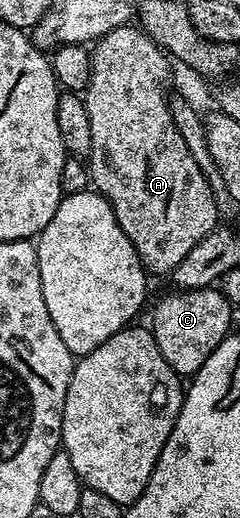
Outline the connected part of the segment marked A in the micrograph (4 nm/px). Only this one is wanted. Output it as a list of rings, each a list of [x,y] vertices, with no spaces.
[[[126,26],[124,28],[116,28],[111,30],[100,40],[96,41],[91,48],[91,59],[93,69],[89,75],[89,86],[83,93],[83,99],[87,106],[87,119],[91,121],[91,150],[87,157],[87,167],[89,170],[89,179],[92,187],[101,195],[107,198],[107,202],[115,210],[115,218],[119,222],[119,226],[123,226],[123,234],[127,234],[127,238],[131,238],[131,246],[135,246],[135,250],[141,259],[141,265],[145,268],[146,273],[165,272],[172,273],[175,266],[179,266],[179,262],[183,262],[183,258],[187,258],[187,254],[191,254],[191,250],[204,238],[207,233],[212,232],[218,227],[219,211],[217,209],[216,199],[213,197],[211,186],[208,185],[207,178],[203,171],[196,165],[195,159],[187,150],[186,142],[183,142],[183,137],[179,134],[179,130],[172,121],[171,110],[169,109],[169,101],[166,96],[165,79],[170,79],[171,60],[164,48],[158,46],[147,35],[142,32],[140,27]]]

